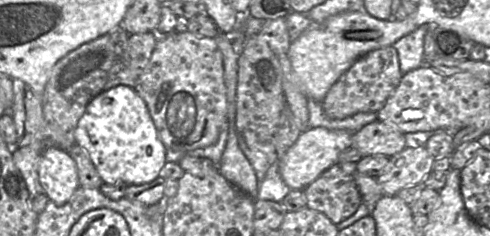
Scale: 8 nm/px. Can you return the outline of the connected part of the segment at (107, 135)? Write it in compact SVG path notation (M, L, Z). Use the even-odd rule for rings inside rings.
M117 85L95 96L75 130L76 143L90 156L104 183L140 185L159 177L166 163L161 142L145 101L126 85Z

